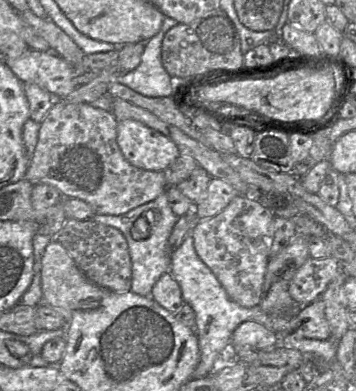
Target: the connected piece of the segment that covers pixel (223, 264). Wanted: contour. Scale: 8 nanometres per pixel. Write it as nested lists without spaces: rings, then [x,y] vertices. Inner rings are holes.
[[[238,194],[215,216],[198,220],[192,229],[200,259],[213,272],[228,296],[240,306],[260,304],[273,237],[273,213],[251,194]]]

